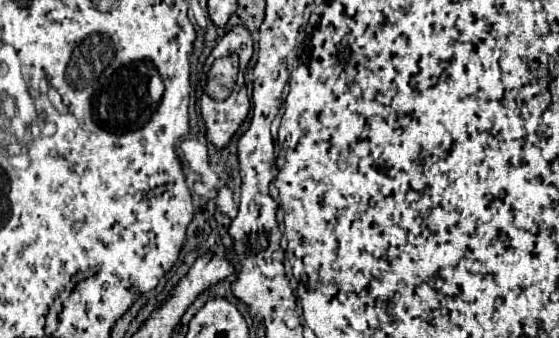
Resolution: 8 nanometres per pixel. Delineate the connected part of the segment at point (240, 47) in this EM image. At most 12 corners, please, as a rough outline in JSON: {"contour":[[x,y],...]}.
{"contour":[[244,26],[232,28],[212,50],[214,58],[252,56],[252,38]]}

